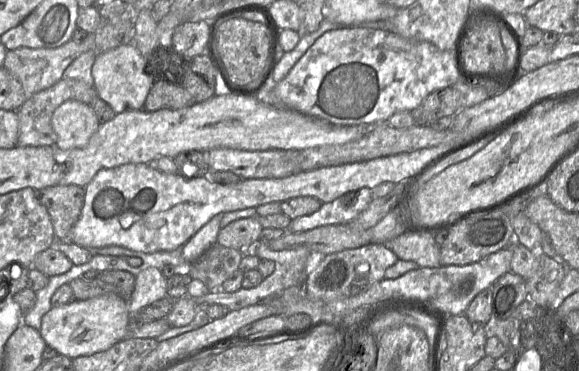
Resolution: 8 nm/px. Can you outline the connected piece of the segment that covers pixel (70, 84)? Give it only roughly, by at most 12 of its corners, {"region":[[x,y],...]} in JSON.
{"region":[[62,78],[18,110],[17,147],[54,147],[54,111],[67,100],[92,106],[98,94]]}

